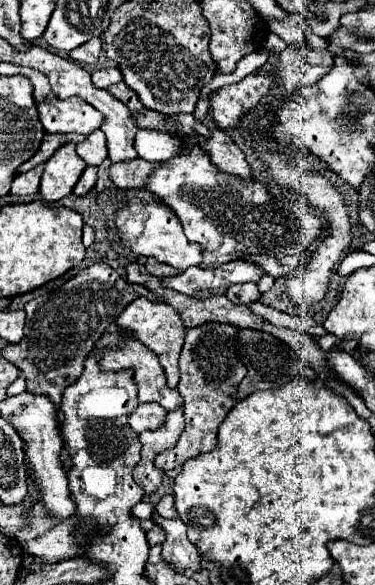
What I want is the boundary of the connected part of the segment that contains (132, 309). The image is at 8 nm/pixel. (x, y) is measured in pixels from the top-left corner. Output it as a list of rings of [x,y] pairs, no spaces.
[[[141,297],[141,299],[135,299],[131,305],[127,305],[127,309],[123,309],[123,313],[117,317],[117,323],[123,329],[135,331],[139,341],[157,353],[161,367],[165,369],[165,375],[167,375],[167,385],[177,387],[177,383],[179,383],[177,359],[179,359],[183,339],[185,339],[185,327],[183,327],[179,313],[175,313],[175,309],[171,309],[171,305],[167,305],[167,303],[153,303],[145,297]]]

